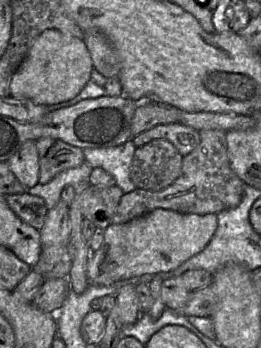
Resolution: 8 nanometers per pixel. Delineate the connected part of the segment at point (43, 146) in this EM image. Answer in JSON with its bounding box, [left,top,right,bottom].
[36,137,85,184]

